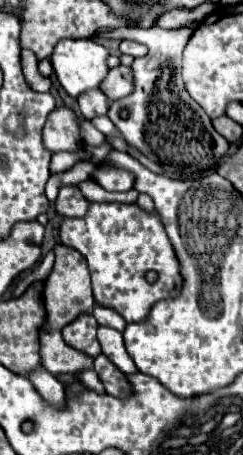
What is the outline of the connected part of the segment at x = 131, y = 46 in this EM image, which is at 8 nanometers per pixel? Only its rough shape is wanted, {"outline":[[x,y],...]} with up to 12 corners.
{"outline":[[122,40],[120,52],[134,58],[148,53],[148,48],[133,40]]}

